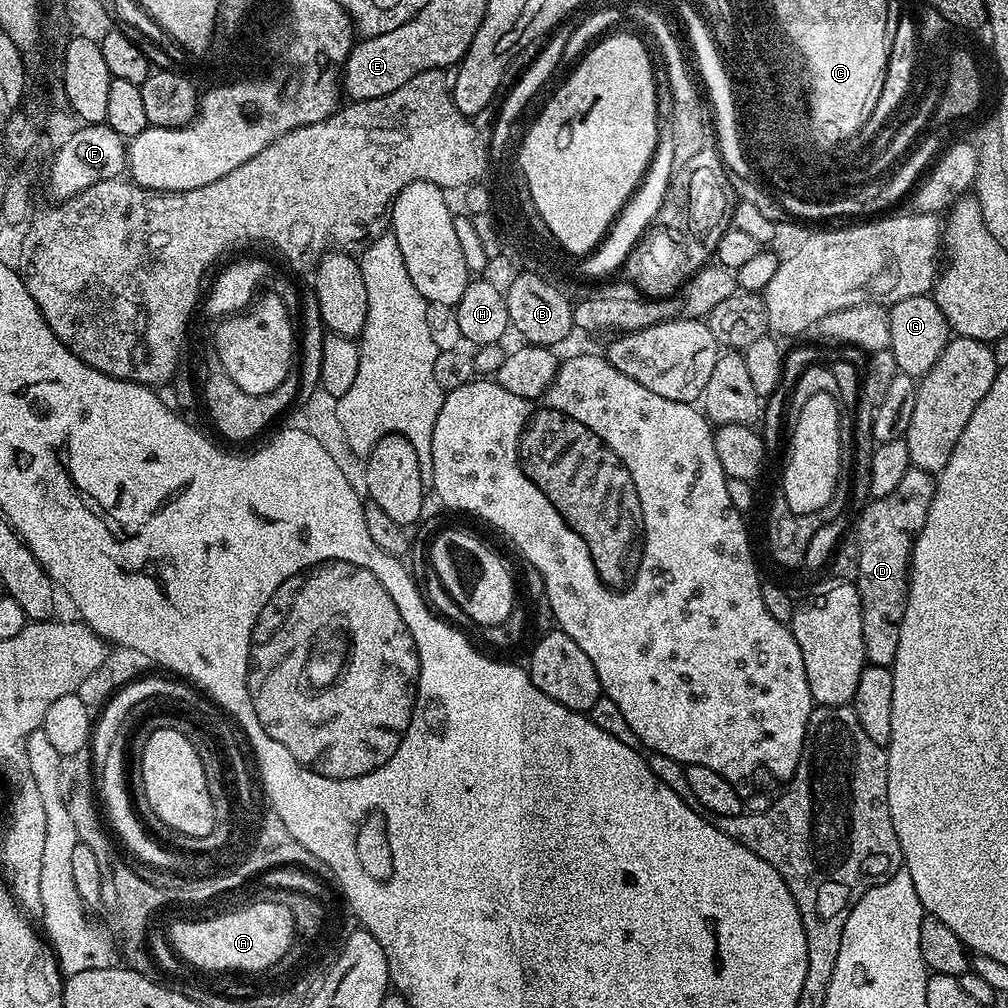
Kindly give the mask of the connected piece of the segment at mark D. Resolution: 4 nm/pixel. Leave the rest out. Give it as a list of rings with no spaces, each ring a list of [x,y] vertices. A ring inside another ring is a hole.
[[[910,467],[893,493],[869,499],[856,528],[860,545],[859,576],[854,582],[862,602],[862,638],[867,663],[891,668],[898,654],[898,634],[906,614],[912,545],[928,517],[936,493],[933,473]]]

